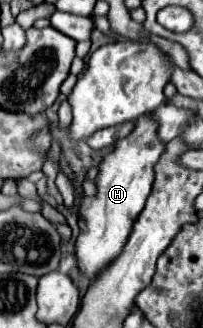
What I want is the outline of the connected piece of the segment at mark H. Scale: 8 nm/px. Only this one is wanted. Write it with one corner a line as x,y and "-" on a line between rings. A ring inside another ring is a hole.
145,113
135,119
133,131
115,143
115,149
103,157
99,165
99,175
95,179
97,193
93,197
83,197
79,205
79,237
75,241
75,257
77,267
91,281
107,269
109,261
121,255
123,245
131,233
131,227
141,213
153,181
155,181
155,163
165,151
165,143
157,135
157,121
151,117
153,113

